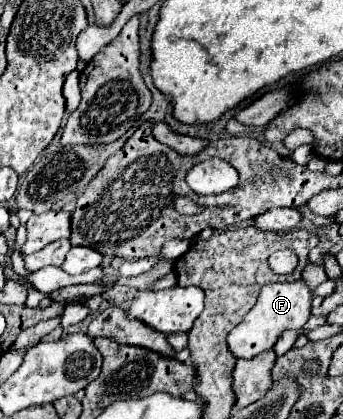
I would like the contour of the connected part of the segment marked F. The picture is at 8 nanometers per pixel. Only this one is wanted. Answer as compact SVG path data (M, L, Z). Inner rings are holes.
M305 281L265 285L259 293L255 307L227 335L229 351L235 355L235 359L251 359L267 349L273 349L273 345L277 343L277 339L281 337L283 331L287 331L287 329L299 331L307 323L307 319L311 317L311 299L313 299L313 293L307 289Z

